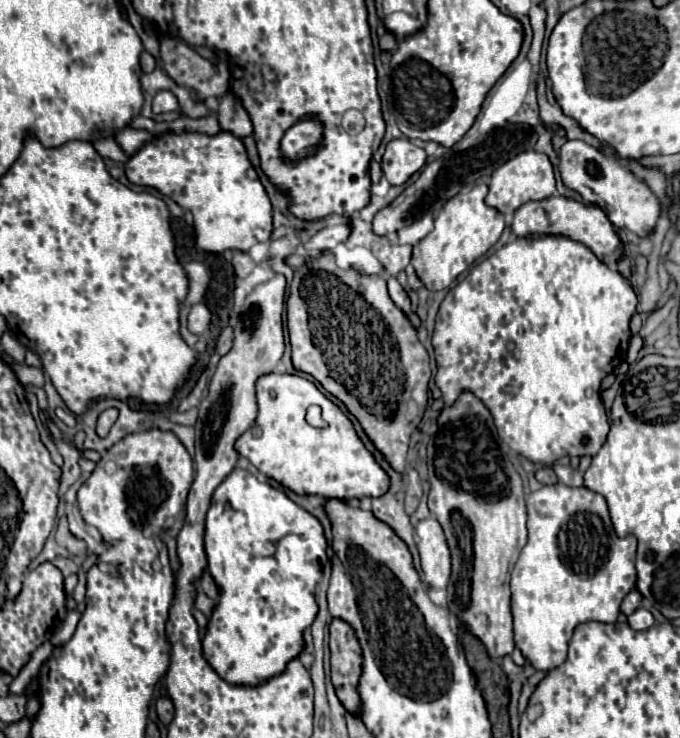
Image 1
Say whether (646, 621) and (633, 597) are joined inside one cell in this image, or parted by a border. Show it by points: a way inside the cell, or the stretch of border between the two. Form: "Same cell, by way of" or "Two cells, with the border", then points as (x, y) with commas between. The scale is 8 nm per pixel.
Two cells, with the border (628, 616), (630, 616), (630, 614), (633, 614), (638, 608), (644, 606)

